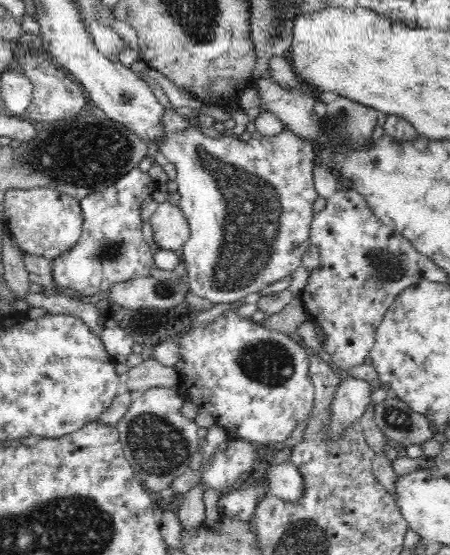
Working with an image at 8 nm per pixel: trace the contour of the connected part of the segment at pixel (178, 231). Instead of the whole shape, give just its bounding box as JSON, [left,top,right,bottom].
[150,204,189,250]

